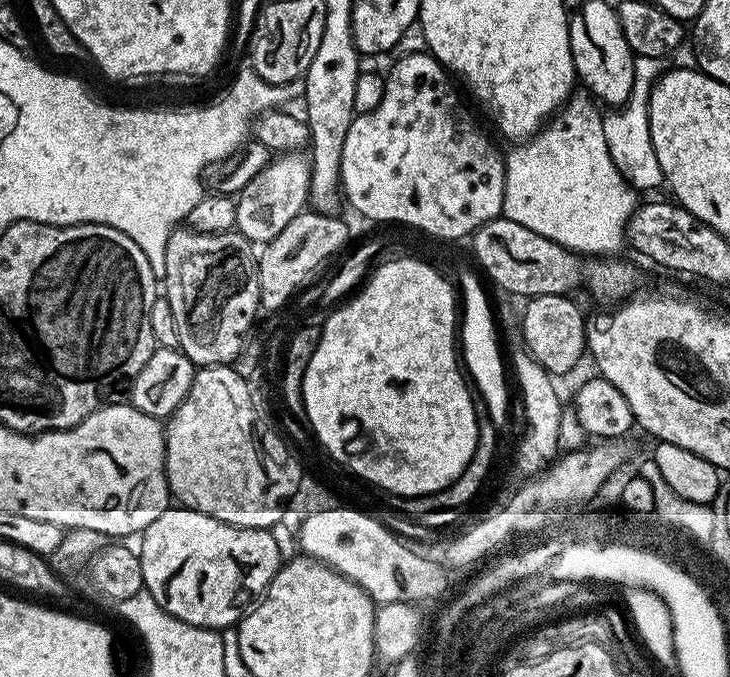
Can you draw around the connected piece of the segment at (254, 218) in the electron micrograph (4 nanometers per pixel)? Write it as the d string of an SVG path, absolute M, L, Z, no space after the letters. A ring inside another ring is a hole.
M299 151L277 155L262 170L262 174L254 174L252 181L235 197L236 226L235 231L252 241L253 245L269 244L298 213L305 211L308 204L308 191L312 166L307 155Z

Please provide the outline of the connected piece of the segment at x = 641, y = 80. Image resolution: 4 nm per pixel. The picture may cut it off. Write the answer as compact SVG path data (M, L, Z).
M636 56L634 59L634 86L630 90L630 98L619 110L612 110L604 116L606 130L606 146L610 150L610 158L614 158L614 166L622 174L622 178L637 193L652 192L664 184L662 166L658 166L658 154L654 154L654 142L650 138L650 122L648 121L648 103L652 87L665 71L664 60Z

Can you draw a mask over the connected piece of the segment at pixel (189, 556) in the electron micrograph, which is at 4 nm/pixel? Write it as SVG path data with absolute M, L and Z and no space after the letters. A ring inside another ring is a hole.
M169 506L139 537L138 555L144 579L143 591L148 592L166 614L199 628L223 630L244 619L244 613L259 601L276 577L282 563L280 544L266 528L239 528L193 508Z

